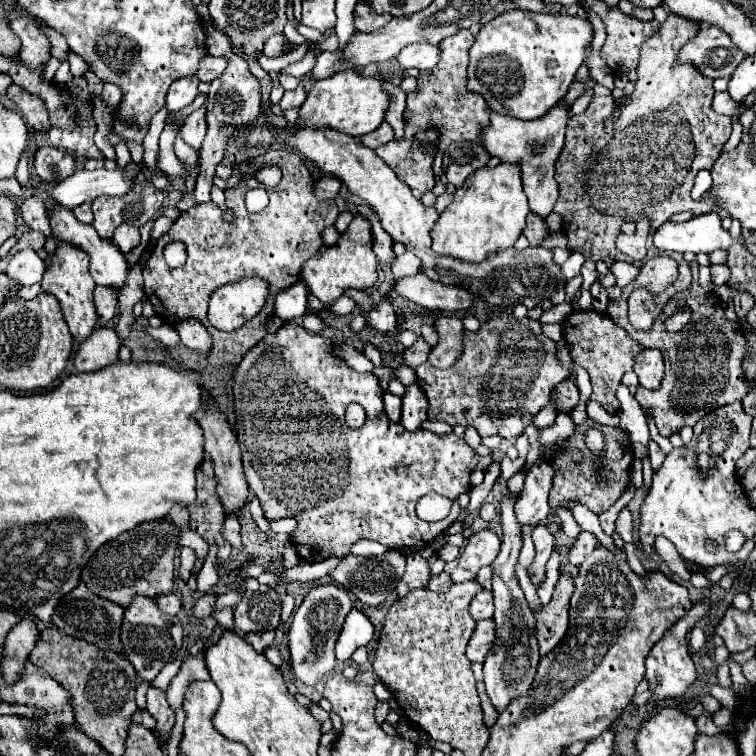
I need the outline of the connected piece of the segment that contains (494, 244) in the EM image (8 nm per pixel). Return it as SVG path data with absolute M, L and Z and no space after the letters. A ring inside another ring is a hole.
M499 164L495 168L481 168L473 172L471 178L473 180L467 180L463 188L455 190L453 202L439 214L439 220L435 222L433 232L431 232L431 238L433 238L431 250L439 256L451 256L451 258L475 264L475 262L485 260L489 254L497 254L515 244L515 240L521 234L521 228L525 226L529 206L527 206L527 196L523 194L521 170L517 170L515 164Z

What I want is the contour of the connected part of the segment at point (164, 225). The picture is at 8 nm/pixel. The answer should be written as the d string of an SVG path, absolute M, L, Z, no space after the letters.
M159 216L159 218L153 222L153 230L151 230L151 240L153 240L153 244L151 244L151 248L155 248L157 238L163 236L163 234L171 228L171 224L173 224L173 220L169 220L169 218L165 218L165 216Z

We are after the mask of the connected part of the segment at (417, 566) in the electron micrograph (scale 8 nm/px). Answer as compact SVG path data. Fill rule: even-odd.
M409 554L407 556L407 568L405 568L405 576L399 580L397 584L397 596L405 598L411 590L415 588L425 588L427 580L431 578L431 570L425 558L421 558L419 554Z

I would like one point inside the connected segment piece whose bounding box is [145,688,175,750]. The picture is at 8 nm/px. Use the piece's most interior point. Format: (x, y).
(157, 705)

